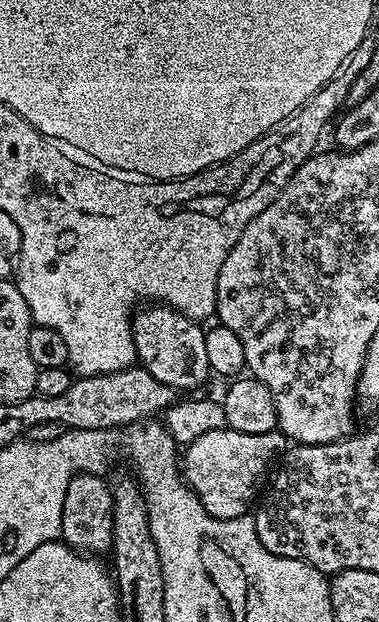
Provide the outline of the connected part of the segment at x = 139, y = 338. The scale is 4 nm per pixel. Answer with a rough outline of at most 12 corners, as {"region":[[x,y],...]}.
{"region":[[163,303],[130,322],[136,357],[182,391],[209,376],[205,330]]}

